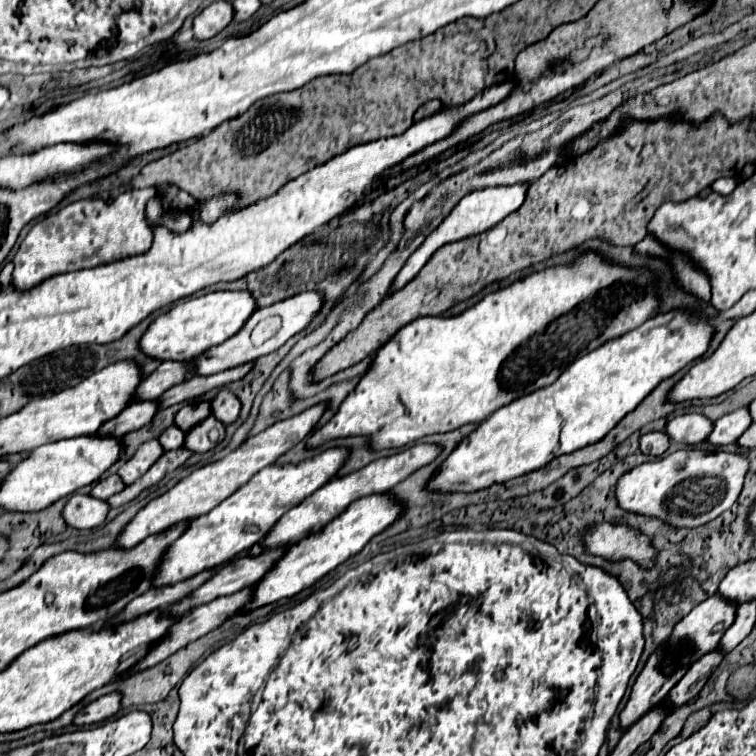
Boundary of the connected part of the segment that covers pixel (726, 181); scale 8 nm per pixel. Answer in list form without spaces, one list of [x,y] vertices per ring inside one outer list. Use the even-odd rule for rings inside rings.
[[[722,177],[717,179],[711,186],[714,192],[717,192],[720,195],[727,196],[729,195],[737,186],[737,183],[733,178]]]

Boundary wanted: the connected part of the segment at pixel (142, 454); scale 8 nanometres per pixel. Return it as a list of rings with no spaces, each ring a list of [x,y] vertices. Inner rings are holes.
[[[157,439],[143,443],[137,449],[137,453],[119,469],[119,475],[125,481],[125,485],[131,485],[133,481],[137,481],[161,455],[163,455],[163,447],[159,445]]]

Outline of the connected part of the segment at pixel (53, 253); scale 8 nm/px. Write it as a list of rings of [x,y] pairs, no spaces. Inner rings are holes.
[[[135,189],[121,193],[113,203],[105,203],[103,199],[89,197],[69,203],[53,215],[47,215],[21,241],[13,265],[13,289],[33,289],[37,283],[47,277],[91,269],[99,265],[109,265],[113,261],[121,261],[133,255],[141,255],[151,249],[153,243],[153,225],[145,219],[145,203],[147,191]]]

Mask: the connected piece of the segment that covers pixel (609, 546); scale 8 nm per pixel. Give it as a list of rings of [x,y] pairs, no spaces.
[[[601,523],[595,525],[595,529],[585,535],[585,539],[587,549],[591,549],[593,555],[601,555],[613,561],[629,557],[643,567],[653,565],[655,549],[651,547],[651,541],[631,527]]]

